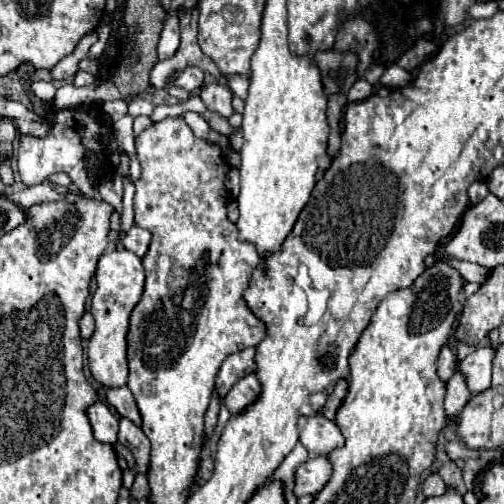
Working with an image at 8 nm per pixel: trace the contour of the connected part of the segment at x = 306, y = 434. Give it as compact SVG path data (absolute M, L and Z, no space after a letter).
M322 414L302 416L298 420L298 432L300 432L300 442L310 452L310 458L317 457L316 454L326 456L344 444L344 436L336 426L336 422L328 420Z

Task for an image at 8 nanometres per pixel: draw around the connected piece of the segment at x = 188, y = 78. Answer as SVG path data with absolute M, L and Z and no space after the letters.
M188 66L188 68L184 68L180 72L180 76L178 76L178 80L174 84L188 90L188 92L192 92L198 86L202 86L202 80L204 80L204 72L200 68L196 68L196 66Z

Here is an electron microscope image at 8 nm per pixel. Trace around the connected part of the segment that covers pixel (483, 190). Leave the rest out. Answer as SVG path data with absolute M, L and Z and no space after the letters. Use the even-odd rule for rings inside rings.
M474 182L470 188L468 188L468 196L472 202L480 202L484 196L488 194L488 188L484 182Z

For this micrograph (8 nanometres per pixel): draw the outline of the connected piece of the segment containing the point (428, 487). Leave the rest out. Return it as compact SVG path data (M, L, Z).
M432 472L426 476L422 490L424 490L424 496L442 496L446 492L446 484L438 472Z

